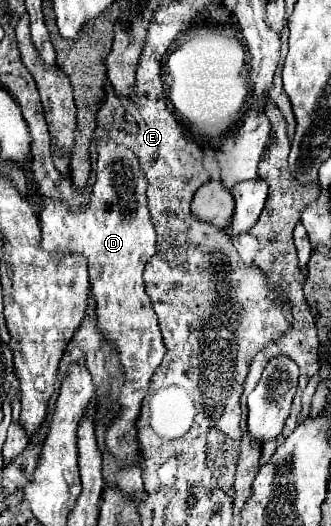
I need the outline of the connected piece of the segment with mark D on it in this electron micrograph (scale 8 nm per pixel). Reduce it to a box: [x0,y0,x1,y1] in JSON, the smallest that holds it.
[39,138,165,464]

